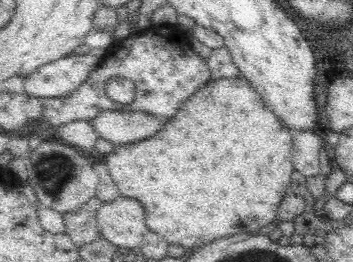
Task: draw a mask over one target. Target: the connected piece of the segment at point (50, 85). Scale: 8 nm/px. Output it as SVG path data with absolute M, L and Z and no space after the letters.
M68 55L38 67L23 79L25 93L32 97L69 96L100 61L92 55Z

